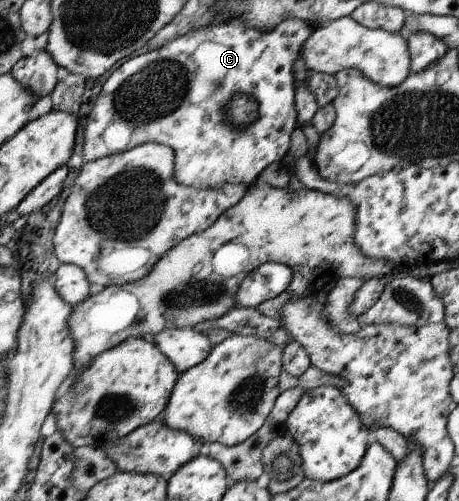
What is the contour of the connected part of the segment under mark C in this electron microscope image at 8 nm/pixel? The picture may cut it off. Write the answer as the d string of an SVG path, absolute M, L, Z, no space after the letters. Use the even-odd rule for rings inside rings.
M287 18L278 23L269 33L260 32L257 28L242 25L241 23L219 24L218 26L201 27L200 24L185 35L167 42L158 50L151 50L142 55L131 58L116 67L113 75L105 84L100 100L97 102L95 109L91 112L90 119L87 121L86 127L86 152L85 159L92 162L98 159L106 158L113 154L120 154L131 151L133 148L155 142L164 146L169 146L175 153L174 177L182 186L191 186L200 190L214 190L222 188L225 184L246 184L255 181L255 177L273 161L282 161L282 157L287 154L289 149L289 137L295 129L295 102L296 93L295 81L295 63L297 63L297 55L301 45L311 37L313 28L304 22L301 18ZM239 94L247 94L253 96L258 101L258 118L251 125L239 128L230 121L230 105L235 101L235 97Z

